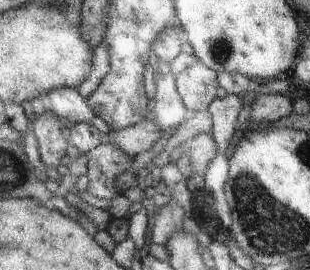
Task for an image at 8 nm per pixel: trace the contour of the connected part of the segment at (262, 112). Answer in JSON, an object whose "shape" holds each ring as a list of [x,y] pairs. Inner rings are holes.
{"shape":[[[285,93],[258,94],[252,105],[251,120],[256,123],[275,123],[293,115],[294,100]]]}

